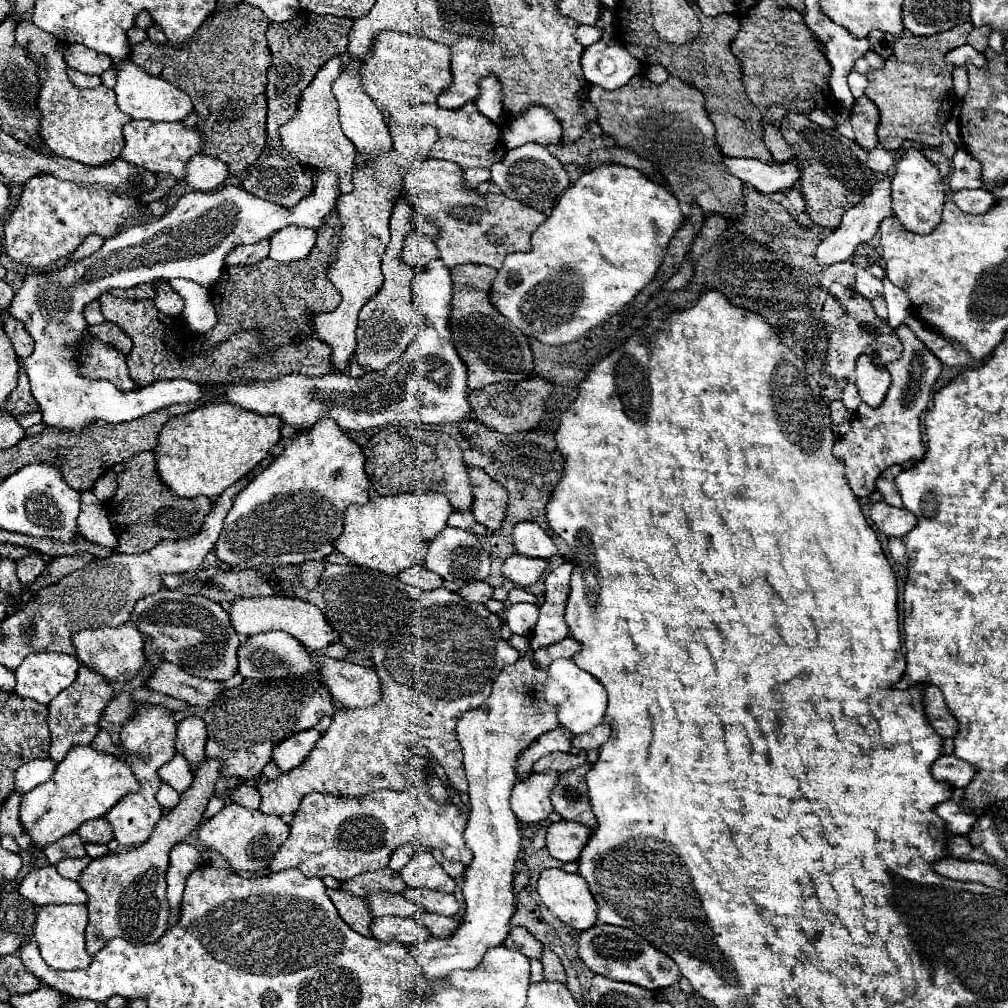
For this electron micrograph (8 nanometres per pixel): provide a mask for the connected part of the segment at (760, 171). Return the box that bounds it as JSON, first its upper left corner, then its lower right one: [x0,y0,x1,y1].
[724,158,800,194]

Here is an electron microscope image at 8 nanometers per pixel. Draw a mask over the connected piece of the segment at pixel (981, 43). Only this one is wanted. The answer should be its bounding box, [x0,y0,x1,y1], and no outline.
[968,26,992,52]

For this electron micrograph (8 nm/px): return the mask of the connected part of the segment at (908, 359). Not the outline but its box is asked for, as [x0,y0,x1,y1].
[834,324,944,496]

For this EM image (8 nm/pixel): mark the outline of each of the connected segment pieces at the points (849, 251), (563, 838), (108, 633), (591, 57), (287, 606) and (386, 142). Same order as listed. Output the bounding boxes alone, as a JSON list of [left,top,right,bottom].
[[816,178,892,266],[546,820,590,862],[72,622,144,684],[582,6,640,90],[228,596,338,650],[334,60,392,162]]

